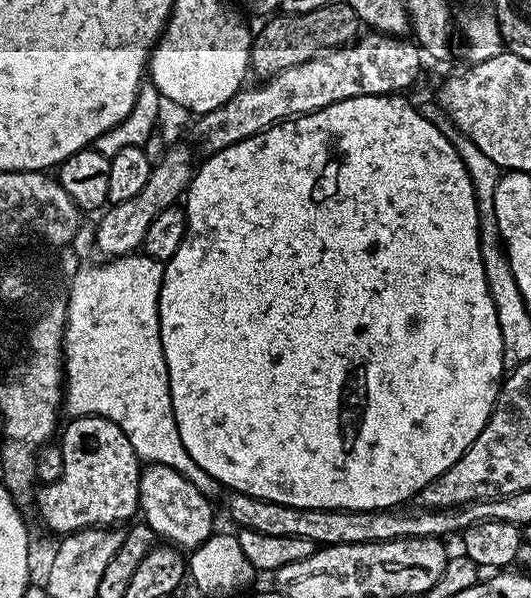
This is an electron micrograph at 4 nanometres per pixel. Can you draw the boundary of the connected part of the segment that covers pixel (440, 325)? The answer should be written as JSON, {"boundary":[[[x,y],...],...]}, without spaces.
{"boundary":[[[363,94],[363,95],[362,95],[362,96],[358,96],[358,97],[357,97],[357,98],[351,98],[351,99],[350,99],[350,100],[342,100],[342,101],[341,101],[341,102],[335,102],[335,103],[334,103],[334,104],[330,104],[330,105],[329,105],[329,106],[327,106],[327,107],[326,107],[326,108],[322,108],[322,109],[321,109],[321,110],[316,110],[316,111],[315,111],[315,112],[314,112],[314,113],[312,113],[312,114],[302,114],[302,115],[299,115],[299,116],[297,116],[297,117],[295,117],[295,118],[289,118],[289,119],[288,119],[288,121],[286,121],[286,122],[277,122],[277,123],[276,123],[276,125],[275,125],[275,126],[272,126],[272,127],[270,127],[270,129],[268,129],[268,130],[263,130],[263,132],[262,132],[262,133],[261,133],[261,134],[255,134],[255,135],[254,135],[254,136],[250,136],[250,137],[249,137],[249,138],[247,138],[247,139],[246,139],[246,140],[242,140],[242,141],[241,141],[241,142],[239,142],[239,143],[238,143],[238,144],[234,144],[234,145],[233,145],[233,146],[227,146],[227,147],[226,147],[226,148],[222,148],[222,149],[221,149],[221,150],[218,150],[218,151],[215,151],[215,152],[212,152],[212,153],[209,153],[209,154],[208,154],[208,155],[207,155],[207,157],[208,157],[208,159],[206,159],[206,160],[205,160],[205,162],[204,162],[204,163],[202,163],[202,164],[201,164],[201,166],[200,166],[200,168],[199,168],[199,166],[198,166],[198,169],[197,169],[197,170],[196,170],[196,171],[195,171],[195,173],[193,173],[193,176],[192,176],[192,181],[191,181],[191,182],[190,182],[190,183],[189,183],[189,185],[188,185],[188,187],[187,187],[187,191],[186,191],[186,199],[187,199],[187,198],[188,198],[188,202],[187,202],[187,201],[186,201],[186,229],[185,229],[185,232],[184,232],[184,238],[183,238],[183,240],[181,240],[181,242],[180,242],[180,247],[179,247],[179,248],[178,248],[178,252],[174,252],[174,256],[173,256],[173,257],[172,257],[172,258],[171,258],[171,259],[170,259],[170,261],[168,261],[168,263],[167,263],[167,264],[166,264],[166,265],[165,265],[165,266],[164,266],[164,279],[163,279],[163,280],[162,280],[162,288],[161,288],[161,289],[160,289],[160,339],[161,339],[161,340],[162,340],[162,348],[163,348],[163,349],[164,349],[164,355],[165,355],[165,356],[166,356],[166,368],[167,368],[167,369],[168,369],[168,379],[169,379],[169,380],[170,380],[170,396],[171,396],[171,397],[172,397],[172,403],[173,403],[173,404],[174,404],[174,416],[175,416],[175,417],[176,417],[176,423],[177,423],[177,424],[178,424],[178,436],[182,436],[182,444],[186,444],[186,452],[190,452],[190,456],[194,456],[194,460],[195,460],[195,461],[196,461],[196,462],[197,462],[197,464],[198,464],[198,465],[199,465],[199,466],[201,466],[201,467],[202,467],[202,468],[206,468],[206,472],[210,472],[210,476],[211,476],[211,477],[212,477],[212,481],[213,481],[213,483],[216,483],[216,484],[219,484],[219,482],[221,482],[221,484],[222,484],[222,485],[224,485],[224,486],[229,486],[229,487],[228,487],[228,488],[227,488],[227,489],[228,489],[228,490],[229,490],[229,491],[232,491],[232,492],[235,492],[235,493],[237,493],[237,494],[249,494],[249,496],[251,496],[251,497],[252,497],[252,498],[261,498],[261,499],[262,499],[262,500],[270,500],[270,501],[271,501],[271,502],[277,502],[277,503],[278,503],[278,504],[286,504],[286,505],[287,505],[287,506],[297,506],[297,507],[298,507],[298,508],[322,508],[322,509],[323,509],[323,510],[387,510],[387,509],[389,509],[389,508],[396,508],[396,507],[399,507],[399,506],[400,506],[400,505],[401,505],[401,504],[404,504],[404,503],[407,503],[407,502],[404,502],[404,501],[406,501],[406,500],[407,500],[407,498],[408,498],[408,497],[410,497],[410,496],[411,496],[411,494],[412,494],[412,497],[413,497],[413,496],[416,496],[416,495],[419,495],[419,492],[420,492],[420,489],[422,489],[422,487],[423,487],[423,486],[425,486],[425,485],[426,485],[426,483],[428,483],[428,482],[429,482],[429,481],[430,481],[430,480],[434,480],[434,479],[435,479],[435,478],[437,478],[437,476],[438,476],[438,475],[439,475],[439,474],[441,474],[441,473],[442,473],[442,472],[446,472],[446,468],[450,468],[450,464],[454,464],[454,463],[455,463],[455,462],[456,462],[456,461],[458,461],[458,459],[459,459],[459,458],[461,458],[461,457],[462,457],[462,455],[464,455],[464,453],[465,453],[465,452],[466,452],[466,448],[470,448],[470,444],[474,444],[474,440],[475,440],[475,439],[476,439],[476,437],[477,437],[477,436],[478,436],[478,432],[482,432],[482,428],[486,428],[486,424],[487,424],[487,423],[488,423],[488,421],[489,421],[489,420],[490,420],[490,416],[491,416],[491,415],[492,415],[492,409],[493,409],[493,408],[495,408],[495,406],[496,406],[496,397],[497,397],[497,396],[498,396],[498,395],[500,395],[500,388],[501,388],[501,385],[502,385],[502,379],[503,379],[503,378],[504,378],[504,377],[505,377],[505,374],[506,374],[506,369],[505,369],[505,366],[504,366],[504,362],[503,362],[503,342],[502,342],[502,329],[501,329],[501,328],[500,328],[500,327],[499,327],[499,322],[498,322],[498,312],[497,312],[497,311],[496,311],[496,306],[495,306],[495,300],[494,300],[494,299],[492,299],[492,292],[491,292],[491,289],[490,289],[490,287],[488,287],[488,284],[487,284],[487,276],[488,276],[488,274],[489,274],[489,271],[488,271],[488,270],[487,270],[487,269],[486,269],[486,268],[484,268],[484,254],[483,254],[483,252],[482,252],[482,251],[480,251],[480,221],[482,221],[482,215],[481,215],[481,213],[480,213],[480,208],[479,208],[479,206],[477,206],[477,203],[476,203],[476,202],[475,202],[475,201],[474,201],[474,191],[473,191],[473,189],[472,189],[472,182],[471,182],[471,178],[470,178],[470,176],[469,176],[469,175],[468,175],[468,172],[467,172],[467,169],[466,169],[466,168],[465,168],[465,166],[464,166],[464,164],[463,164],[463,160],[462,160],[462,159],[460,159],[460,156],[459,156],[459,154],[458,154],[458,152],[457,152],[457,151],[456,151],[456,150],[455,150],[455,148],[453,148],[453,147],[452,147],[452,144],[451,144],[451,141],[450,141],[450,140],[448,140],[448,139],[447,139],[447,136],[445,136],[445,135],[444,135],[444,134],[443,134],[443,132],[442,132],[442,130],[441,130],[441,127],[440,127],[440,126],[439,126],[439,125],[437,125],[437,123],[436,123],[436,122],[435,122],[435,121],[433,121],[433,120],[430,120],[430,119],[426,119],[426,118],[424,118],[424,117],[422,117],[422,116],[421,116],[421,115],[420,115],[420,114],[419,114],[419,112],[418,112],[418,110],[417,110],[417,107],[416,107],[416,106],[415,106],[415,105],[413,105],[413,103],[412,103],[412,104],[410,104],[410,103],[408,103],[408,102],[407,102],[407,100],[406,100],[406,99],[404,99],[404,96],[389,96],[389,95],[386,95],[386,94]]]}

